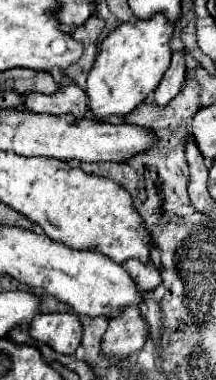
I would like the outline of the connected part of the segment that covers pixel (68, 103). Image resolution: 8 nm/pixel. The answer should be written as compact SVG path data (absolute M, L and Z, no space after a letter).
M66 85L64 89L58 89L52 95L36 93L36 95L26 95L28 99L28 109L34 113L48 113L48 115L74 115L78 119L86 117L88 113L88 103L86 103L86 93L78 85Z

